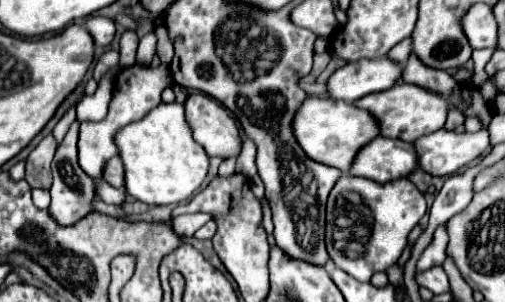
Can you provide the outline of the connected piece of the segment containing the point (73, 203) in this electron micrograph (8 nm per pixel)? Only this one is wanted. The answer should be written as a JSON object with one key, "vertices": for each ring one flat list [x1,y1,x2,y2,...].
{"vertices":[[74,121,66,133,66,137,62,139,62,143,58,145,56,149,56,155,54,155,54,161,52,161,52,175,54,175,54,181,52,181,52,187,50,187,50,195,52,195,52,201,50,201,50,217,62,225,62,227,68,227,68,225,74,225,78,223,80,219,84,219,86,215,94,213,94,207,92,207,92,201,96,199,96,181,86,175,80,165,78,165,78,149,76,149,76,141,78,141,78,125,80,121]]}

